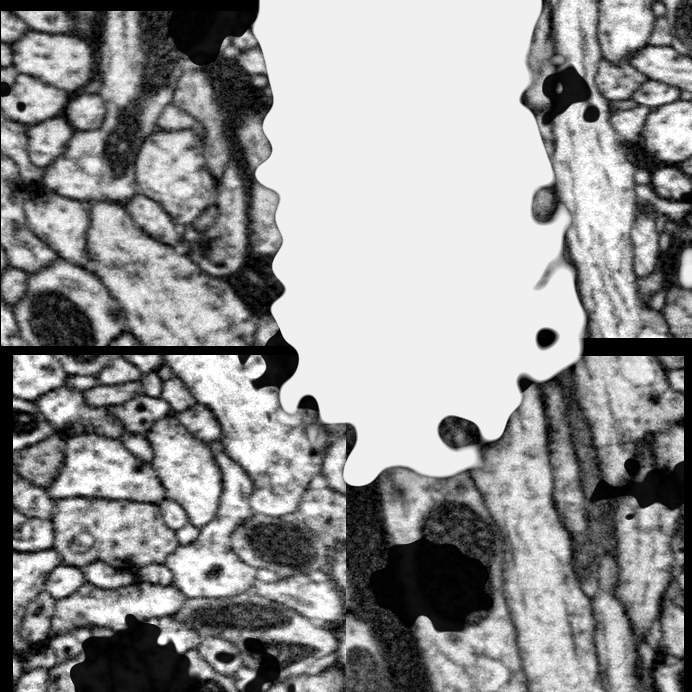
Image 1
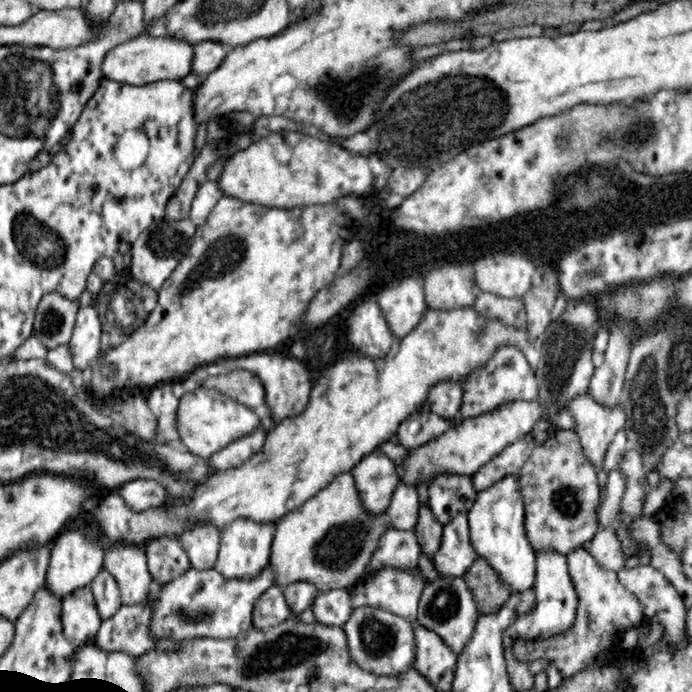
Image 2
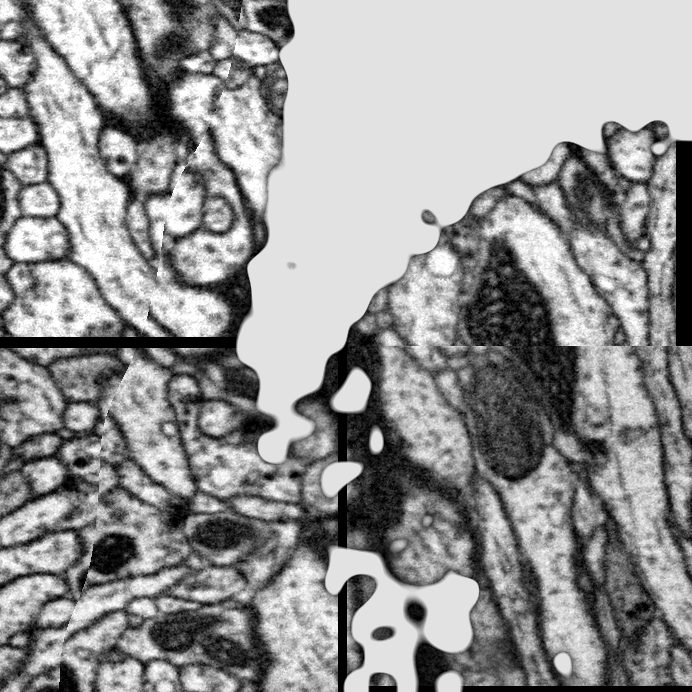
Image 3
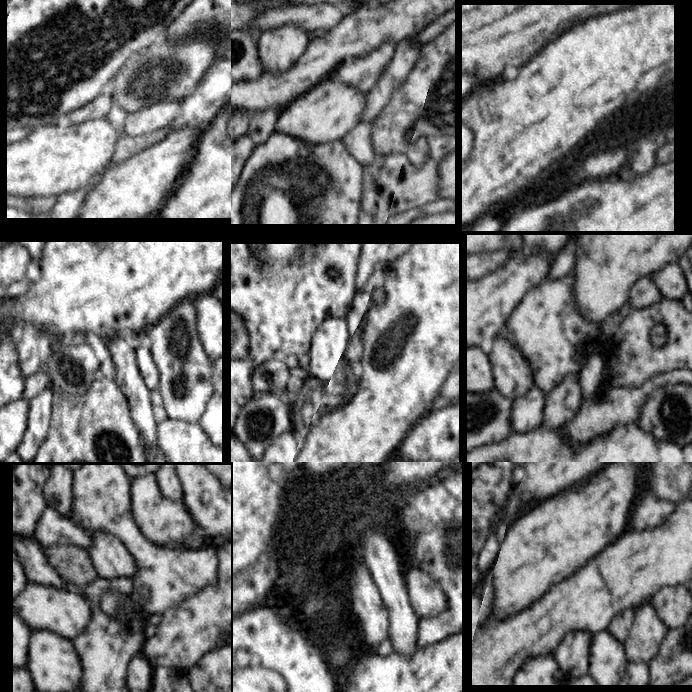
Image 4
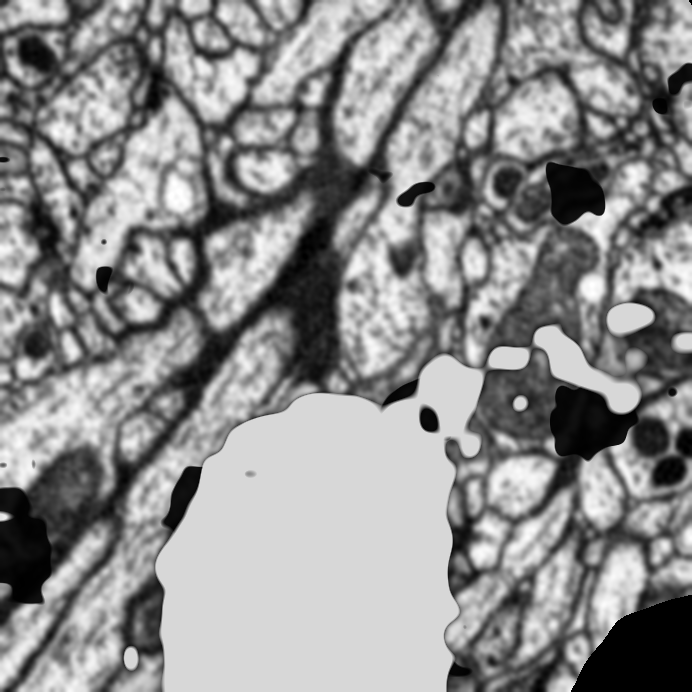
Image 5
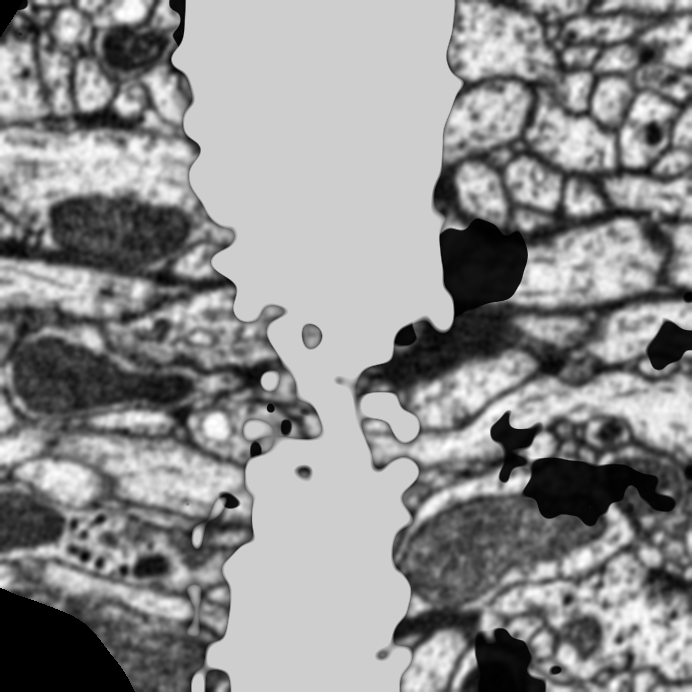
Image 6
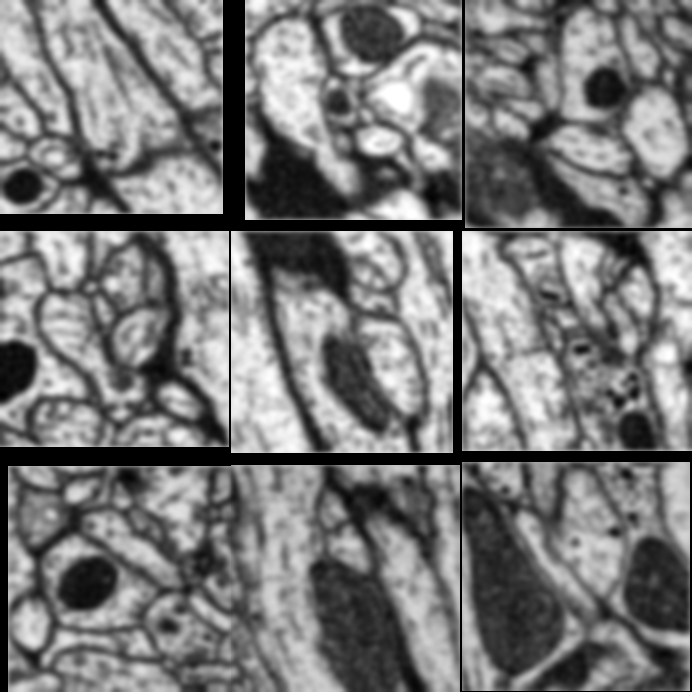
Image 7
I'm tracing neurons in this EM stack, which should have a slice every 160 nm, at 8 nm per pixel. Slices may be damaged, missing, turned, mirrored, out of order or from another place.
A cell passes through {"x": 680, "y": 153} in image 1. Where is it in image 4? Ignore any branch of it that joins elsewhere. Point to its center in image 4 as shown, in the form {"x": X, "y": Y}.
{"x": 279, "y": 48}

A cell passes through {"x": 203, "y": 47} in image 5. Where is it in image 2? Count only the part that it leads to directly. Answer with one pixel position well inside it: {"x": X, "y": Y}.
{"x": 245, "y": 549}

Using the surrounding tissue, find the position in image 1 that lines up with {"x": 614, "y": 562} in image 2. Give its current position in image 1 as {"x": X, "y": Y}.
{"x": 54, "y": 591}

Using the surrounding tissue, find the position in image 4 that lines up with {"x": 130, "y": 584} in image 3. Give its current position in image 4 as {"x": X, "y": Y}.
{"x": 130, "y": 427}

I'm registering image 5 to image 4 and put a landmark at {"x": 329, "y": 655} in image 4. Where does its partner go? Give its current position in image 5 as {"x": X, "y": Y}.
{"x": 228, "y": 223}

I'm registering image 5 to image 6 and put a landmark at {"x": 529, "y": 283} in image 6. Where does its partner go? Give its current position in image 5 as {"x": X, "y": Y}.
{"x": 332, "y": 178}

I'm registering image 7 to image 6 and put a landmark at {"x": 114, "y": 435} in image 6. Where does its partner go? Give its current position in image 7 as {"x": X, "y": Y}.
{"x": 545, "y": 537}

